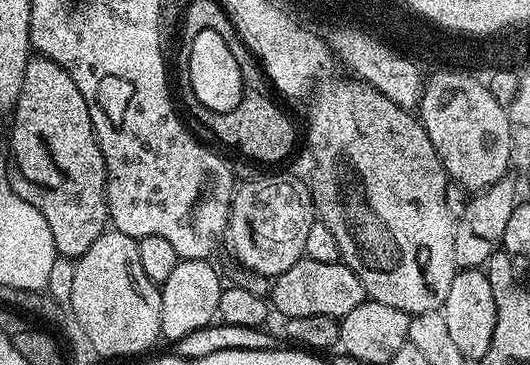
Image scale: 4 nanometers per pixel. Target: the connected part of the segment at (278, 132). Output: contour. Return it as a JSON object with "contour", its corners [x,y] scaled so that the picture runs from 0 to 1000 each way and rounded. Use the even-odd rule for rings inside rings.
{"contour":[[[355,211],[342,216],[342,271],[349,279],[349,293],[419,392],[425,403],[434,403],[440,414],[449,414],[455,425],[464,425],[470,436],[479,436],[485,447],[530,447],[553,414],[553,400],[560,392],[560,359],[553,351],[553,337],[545,329],[545,315],[515,271],[506,271],[506,258],[489,249],[470,249],[457,258],[455,282],[443,288],[443,299],[428,299],[428,310],[406,310],[406,299],[391,299],[368,266],[360,244],[360,222]]]}

